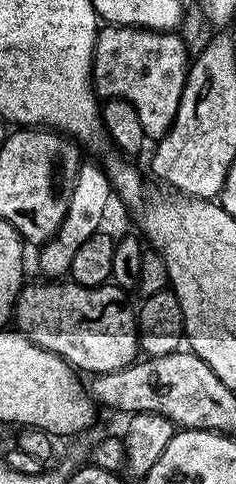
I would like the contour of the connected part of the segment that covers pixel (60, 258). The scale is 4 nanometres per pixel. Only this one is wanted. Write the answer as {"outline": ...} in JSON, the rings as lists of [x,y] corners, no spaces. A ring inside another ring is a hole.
{"outline":[[[82,162],[77,174],[77,184],[71,193],[69,212],[63,217],[63,225],[53,238],[48,239],[40,248],[37,255],[37,267],[42,271],[44,278],[49,281],[57,281],[68,276],[71,260],[75,258],[75,252],[87,237],[91,237],[96,231],[102,230],[101,222],[105,219],[105,210],[109,207],[109,198],[114,198],[113,186],[109,184],[109,177],[105,174],[105,168],[100,162]]]}

